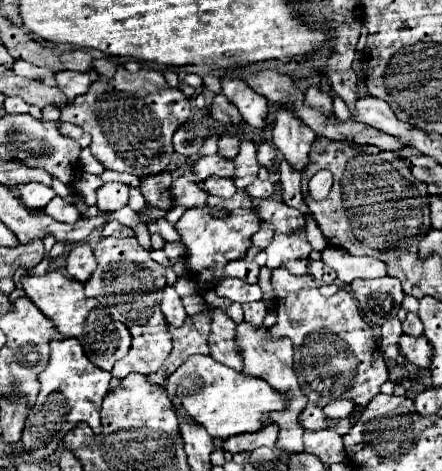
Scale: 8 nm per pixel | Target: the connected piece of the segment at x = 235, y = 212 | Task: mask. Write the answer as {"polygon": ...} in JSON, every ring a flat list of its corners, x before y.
{"polygon":[[236,190,232,198,216,198,208,196,208,206,210,208,226,208,230,212,230,218,220,220,220,222,190,222,190,210,182,214,182,218,176,222,176,230,182,236,182,242,188,248,188,270,192,274,198,274,204,268,218,266,222,268,226,262,242,258,246,250,252,246,250,236,260,230,260,218,254,210,254,202,248,192]]}

